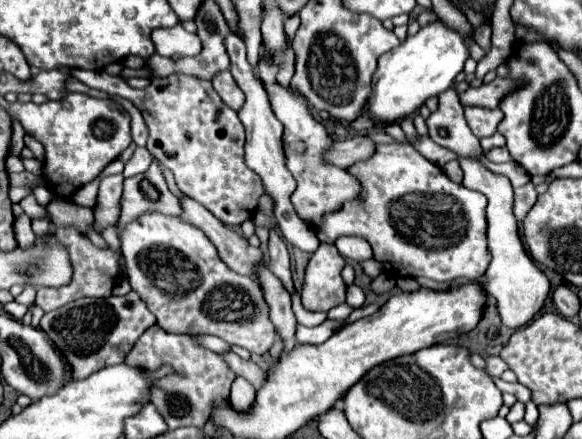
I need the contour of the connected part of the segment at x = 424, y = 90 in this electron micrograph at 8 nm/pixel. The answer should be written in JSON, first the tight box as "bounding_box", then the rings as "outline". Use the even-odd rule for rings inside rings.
{"bounding_box":[369,20,475,122],"outline":[[[441,20],[423,26],[415,36],[401,42],[399,48],[379,58],[379,68],[373,76],[373,92],[369,100],[369,116],[381,122],[395,122],[413,114],[427,98],[437,96],[453,86],[455,76],[463,70],[469,58],[467,40],[475,40],[475,34],[461,34]]]}

